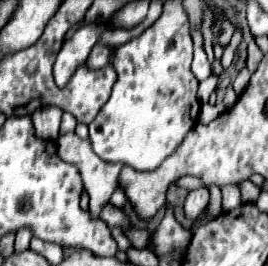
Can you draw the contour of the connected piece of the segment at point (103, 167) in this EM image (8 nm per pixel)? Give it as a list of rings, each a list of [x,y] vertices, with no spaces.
[[[64,134],[58,138],[58,154],[62,160],[76,164],[84,188],[90,194],[90,212],[98,218],[100,208],[108,202],[108,196],[118,188],[118,176],[122,164],[104,162],[98,158],[88,140],[80,140],[76,134]]]

